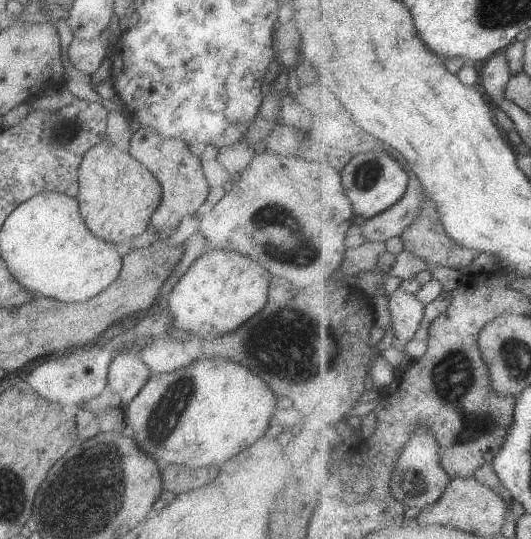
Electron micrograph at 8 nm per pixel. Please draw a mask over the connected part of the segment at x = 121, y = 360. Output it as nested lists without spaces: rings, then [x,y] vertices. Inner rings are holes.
[[[130,350],[118,353],[108,364],[106,383],[108,390],[116,394],[124,406],[146,384],[151,370]]]

